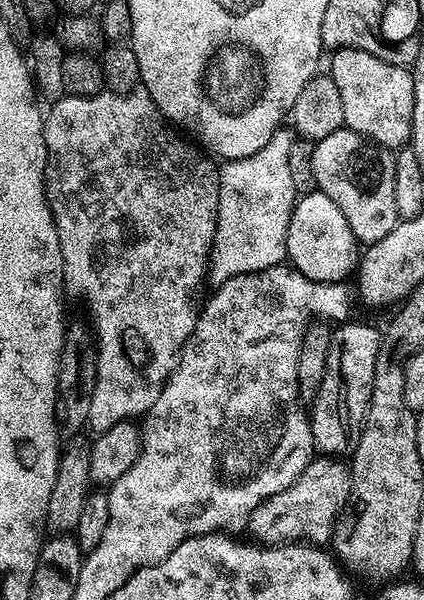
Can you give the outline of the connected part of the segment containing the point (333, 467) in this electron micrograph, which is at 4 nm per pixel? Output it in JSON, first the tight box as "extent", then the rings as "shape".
{"extent":[249,457,349,546],"shape":[[[316,457],[288,489],[273,494],[257,506],[254,514],[256,525],[249,538],[263,546],[281,546],[289,542],[327,544],[333,536],[334,523],[349,500],[349,494],[349,468],[341,460]]]}

